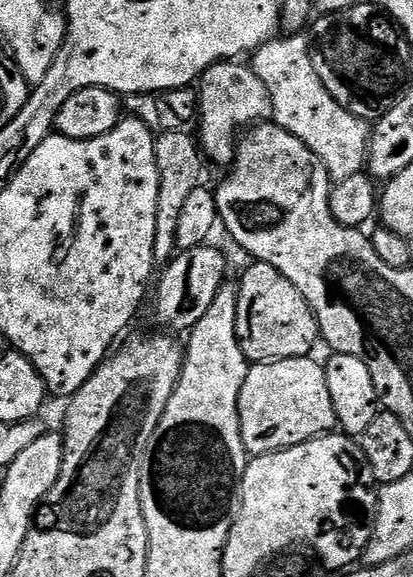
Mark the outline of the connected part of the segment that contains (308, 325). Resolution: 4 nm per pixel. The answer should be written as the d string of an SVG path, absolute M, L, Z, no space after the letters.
M257 262L237 281L238 309L236 310L236 330L242 353L250 362L291 360L313 353L314 343L319 343L318 319L308 306L304 294L267 264Z

